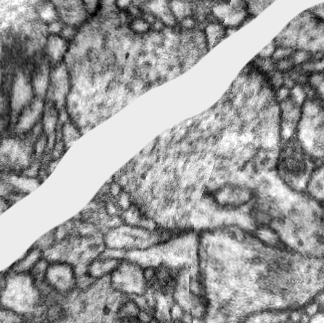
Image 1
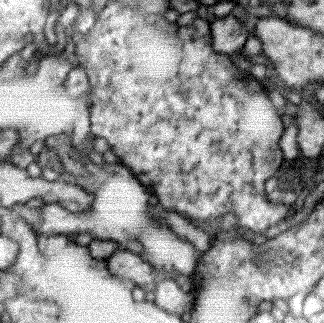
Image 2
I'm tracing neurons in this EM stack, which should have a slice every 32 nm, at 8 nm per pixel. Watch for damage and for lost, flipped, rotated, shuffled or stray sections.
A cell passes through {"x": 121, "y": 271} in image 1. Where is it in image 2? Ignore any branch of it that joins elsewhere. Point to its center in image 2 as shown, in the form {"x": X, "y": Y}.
{"x": 123, "y": 265}

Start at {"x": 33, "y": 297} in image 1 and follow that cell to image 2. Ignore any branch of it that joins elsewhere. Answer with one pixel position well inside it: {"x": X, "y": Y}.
{"x": 1, "y": 250}

